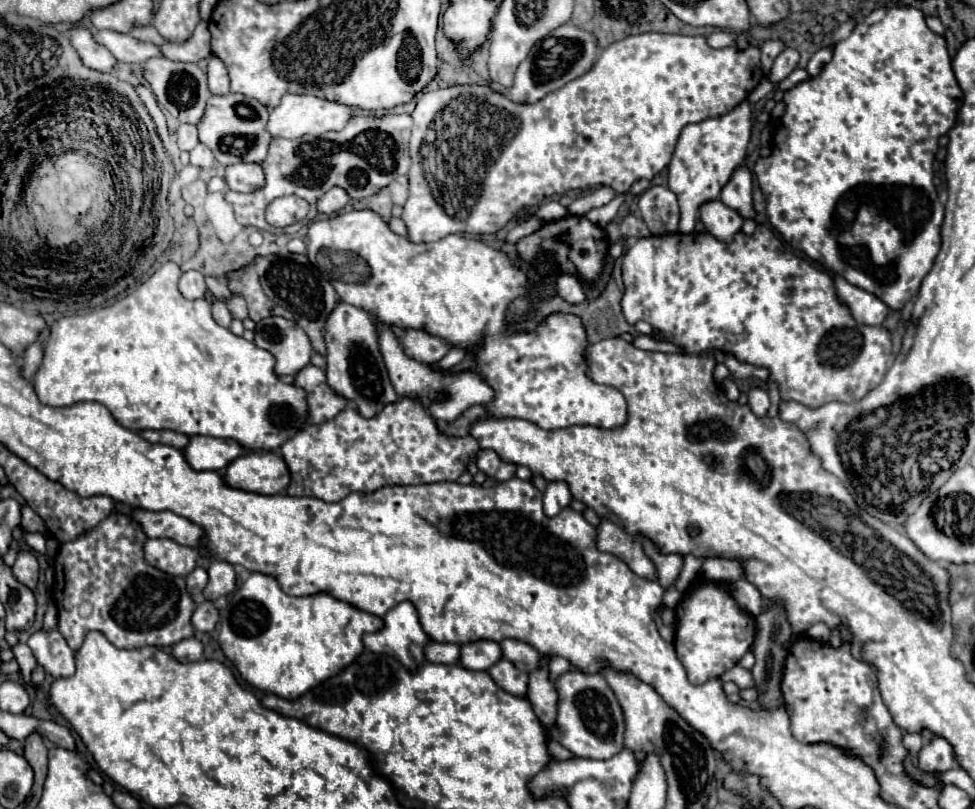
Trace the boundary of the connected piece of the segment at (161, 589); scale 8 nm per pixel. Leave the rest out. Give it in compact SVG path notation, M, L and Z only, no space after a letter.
M112 514L90 532L78 536L72 542L60 544L54 560L56 582L52 586L52 598L58 608L58 632L74 652L82 646L86 632L92 630L102 632L116 648L140 648L148 644L166 650L176 642L194 636L190 618L196 610L196 602L192 596L188 596L186 582L184 578L168 576L146 564L142 552L146 540L148 536L136 520L124 514Z

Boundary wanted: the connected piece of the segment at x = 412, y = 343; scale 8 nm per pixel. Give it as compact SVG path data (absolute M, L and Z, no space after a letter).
M406 330L404 338L400 340L406 356L422 362L422 364L432 364L438 362L444 354L450 352L450 344L426 334L424 330Z

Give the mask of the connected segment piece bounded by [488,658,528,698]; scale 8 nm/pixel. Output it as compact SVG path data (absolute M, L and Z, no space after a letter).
M502 658L488 672L490 672L490 676L494 678L494 682L500 688L504 688L506 692L510 692L514 696L526 698L526 692L528 692L528 674L520 672L512 662Z

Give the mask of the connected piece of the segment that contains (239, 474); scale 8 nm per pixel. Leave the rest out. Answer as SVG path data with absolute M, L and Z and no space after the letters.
M246 452L232 460L224 470L224 482L254 494L278 494L288 488L290 476L282 456L274 452Z

